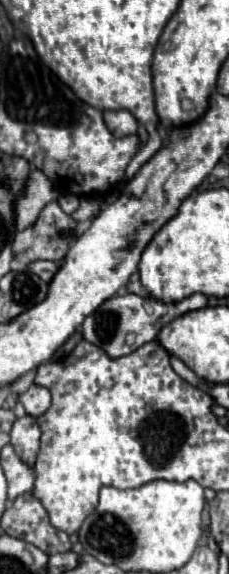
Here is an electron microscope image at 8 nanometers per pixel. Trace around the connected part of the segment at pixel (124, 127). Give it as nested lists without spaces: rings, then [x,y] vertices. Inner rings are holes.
[[[105,110],[103,120],[105,120],[107,128],[113,132],[113,136],[117,136],[117,138],[137,132],[137,120],[127,110],[117,110],[117,112]]]

